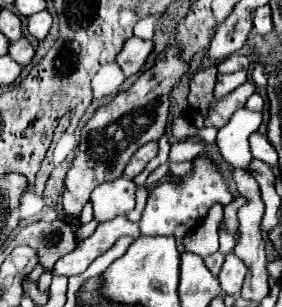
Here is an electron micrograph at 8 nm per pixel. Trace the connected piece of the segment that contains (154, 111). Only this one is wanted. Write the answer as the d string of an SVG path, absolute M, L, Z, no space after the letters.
M172 37L166 49L156 55L154 65L146 69L144 75L140 75L128 91L118 93L112 103L102 105L82 127L78 151L64 181L66 191L62 195L62 209L66 219L76 221L82 207L88 203L94 187L120 177L130 157L142 145L160 139L168 123L170 93L180 83L182 75L188 71L188 63L182 59L180 53L180 43L176 37Z

